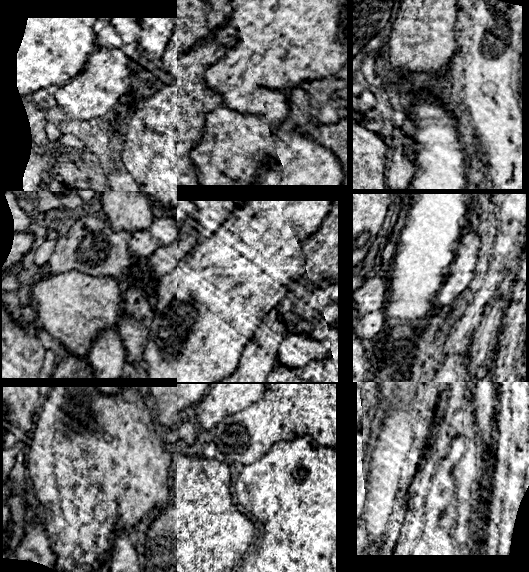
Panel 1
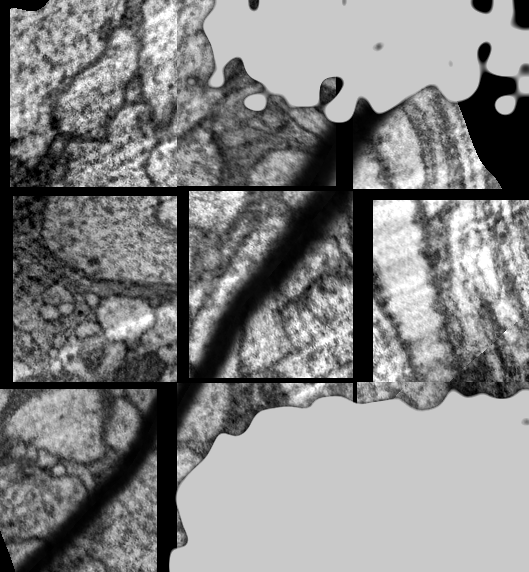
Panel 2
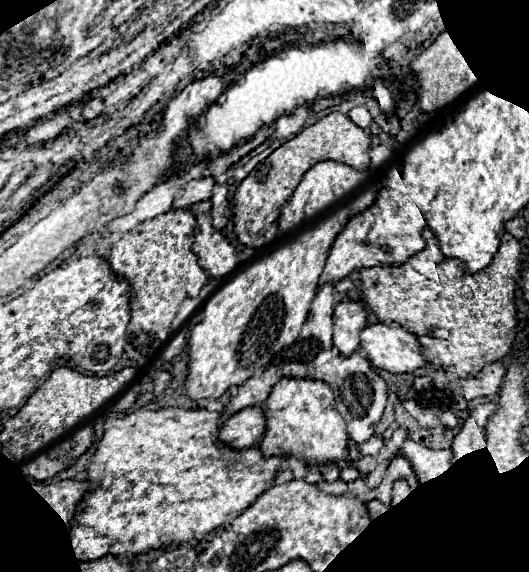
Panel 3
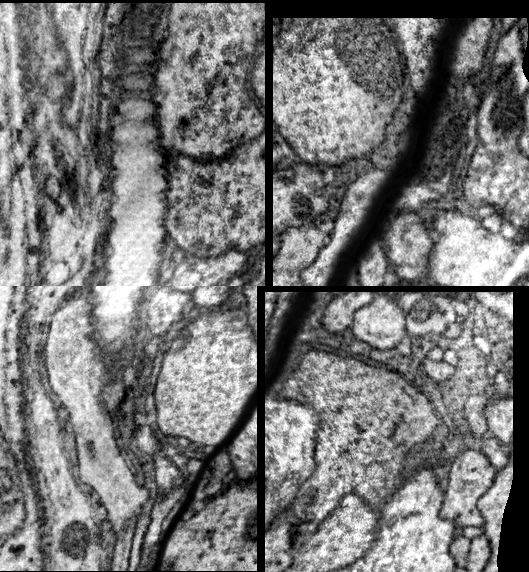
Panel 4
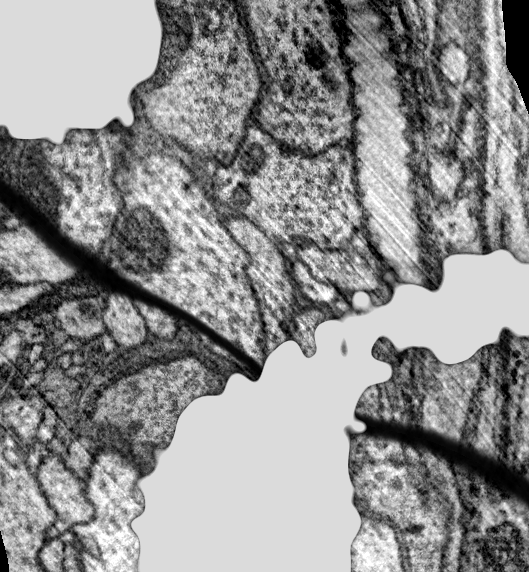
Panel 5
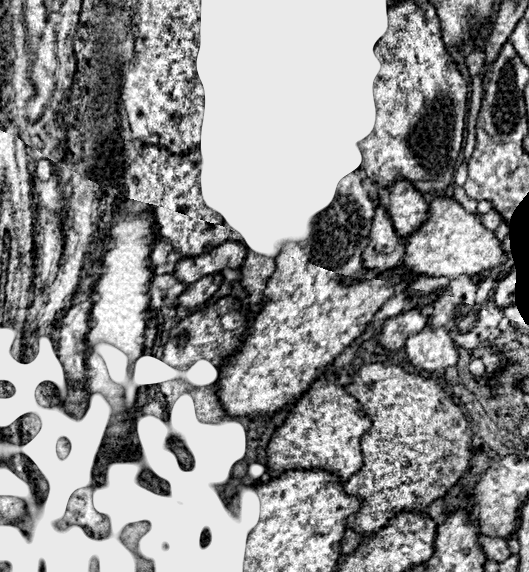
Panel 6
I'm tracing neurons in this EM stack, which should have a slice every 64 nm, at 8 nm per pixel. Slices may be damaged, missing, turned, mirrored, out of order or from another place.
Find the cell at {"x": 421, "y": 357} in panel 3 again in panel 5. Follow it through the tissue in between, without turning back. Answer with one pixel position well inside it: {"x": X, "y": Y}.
{"x": 124, "y": 325}

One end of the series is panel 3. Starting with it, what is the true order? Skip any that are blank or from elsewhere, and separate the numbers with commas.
3, 1, 6, 2, 4, 5

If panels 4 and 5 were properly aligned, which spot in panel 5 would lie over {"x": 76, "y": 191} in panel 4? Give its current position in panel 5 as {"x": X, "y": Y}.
{"x": 447, "y": 175}

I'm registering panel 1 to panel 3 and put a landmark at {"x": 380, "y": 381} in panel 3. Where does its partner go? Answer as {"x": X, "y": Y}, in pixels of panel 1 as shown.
{"x": 96, "y": 223}

